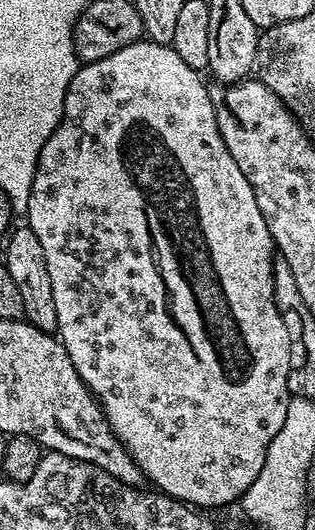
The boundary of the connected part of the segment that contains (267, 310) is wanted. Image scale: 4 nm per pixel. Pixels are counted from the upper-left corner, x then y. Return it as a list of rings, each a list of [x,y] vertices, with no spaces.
[[[139,41],[124,45],[122,49],[117,49],[116,53],[103,59],[94,60],[91,63],[83,62],[66,90],[64,113],[60,125],[52,133],[52,137],[48,137],[48,141],[44,141],[44,149],[40,149],[36,177],[32,181],[32,189],[28,197],[28,209],[24,212],[25,222],[32,229],[32,233],[36,233],[36,237],[40,237],[40,246],[44,248],[44,261],[48,261],[48,277],[52,281],[52,301],[56,301],[57,334],[62,340],[68,357],[72,357],[72,365],[76,365],[76,373],[80,373],[86,387],[97,399],[98,404],[102,406],[102,412],[106,415],[106,420],[110,422],[111,429],[116,433],[118,440],[126,446],[128,453],[142,470],[143,476],[147,480],[151,479],[155,483],[151,484],[161,494],[170,495],[181,503],[193,505],[198,509],[226,507],[229,503],[237,504],[241,500],[248,485],[252,485],[252,481],[256,481],[256,473],[260,473],[260,469],[264,469],[266,450],[268,445],[272,445],[272,439],[276,437],[276,433],[280,433],[280,425],[284,425],[284,417],[288,417],[288,405],[292,398],[288,389],[288,377],[292,366],[292,360],[290,360],[292,336],[286,328],[286,322],[282,319],[282,314],[278,312],[278,306],[274,300],[274,261],[276,258],[274,239],[270,236],[266,218],[260,213],[260,205],[256,201],[252,185],[248,185],[244,173],[240,173],[240,165],[236,165],[236,161],[232,161],[232,153],[228,153],[228,149],[224,145],[222,134],[218,128],[216,103],[215,100],[210,100],[210,91],[206,88],[206,83],[202,78],[203,76],[199,72],[194,71],[186,64],[184,57],[180,57],[180,53],[174,51],[173,46],[153,41]]]

